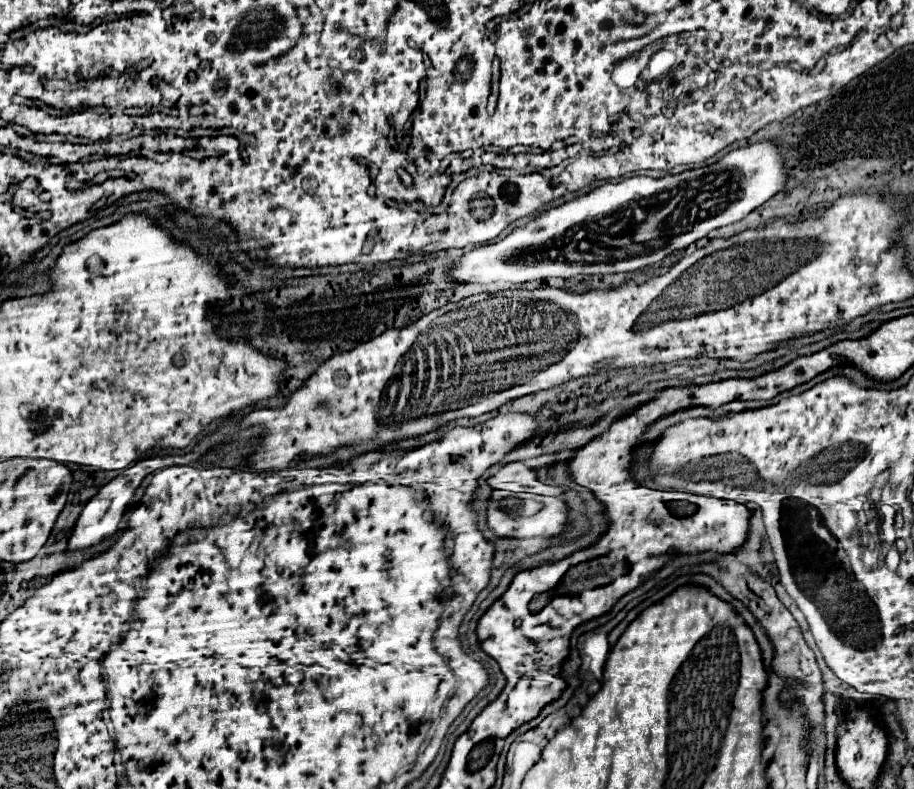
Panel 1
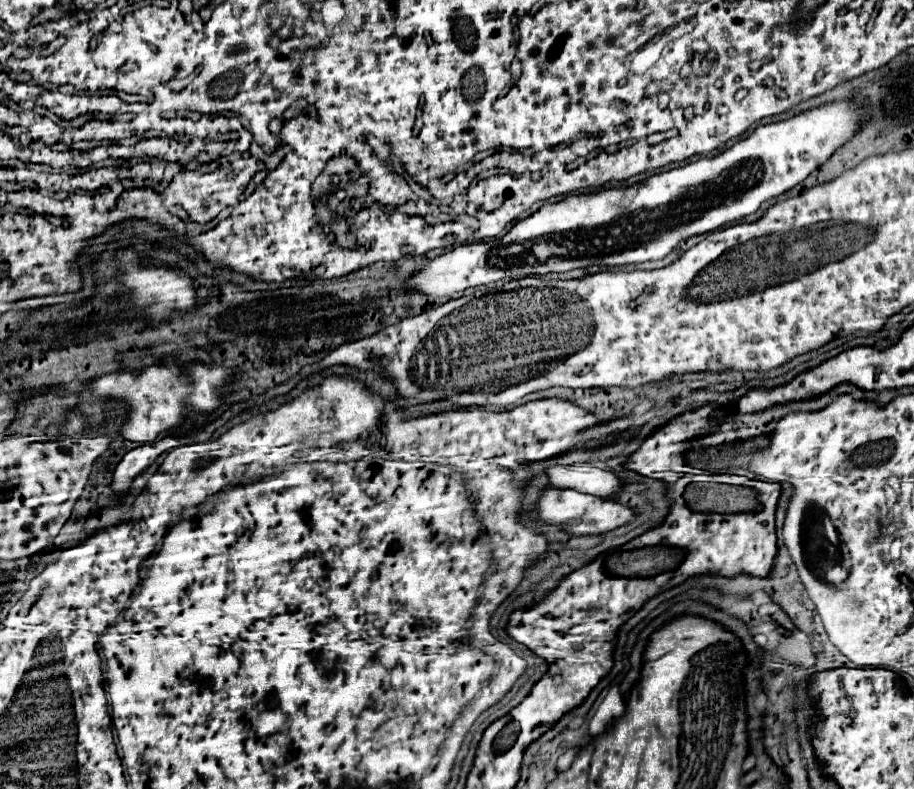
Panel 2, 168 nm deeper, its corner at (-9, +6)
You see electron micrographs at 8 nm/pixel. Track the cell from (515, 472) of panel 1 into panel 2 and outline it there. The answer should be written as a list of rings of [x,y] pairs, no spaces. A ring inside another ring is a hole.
[[[587,464],[549,466],[545,474],[551,486],[555,488],[571,488],[571,490],[601,496],[601,498],[611,498],[621,488],[621,482],[613,472],[587,466]]]

